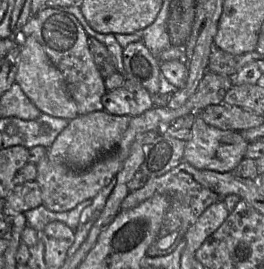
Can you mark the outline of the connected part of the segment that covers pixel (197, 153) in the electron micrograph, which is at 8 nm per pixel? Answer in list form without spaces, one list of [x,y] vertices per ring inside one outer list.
[[[199,113],[191,128],[191,137],[186,142],[183,161],[200,170],[211,170],[219,173],[232,172],[245,158],[248,142],[239,131],[221,130],[208,125]]]

